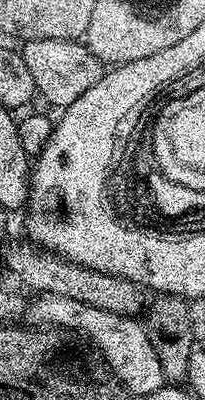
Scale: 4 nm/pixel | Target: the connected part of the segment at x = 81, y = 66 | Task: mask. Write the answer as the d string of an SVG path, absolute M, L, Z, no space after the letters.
M26 39L23 54L28 72L37 86L37 95L43 97L56 109L71 106L103 74L103 63L90 53L86 44L76 39Z

